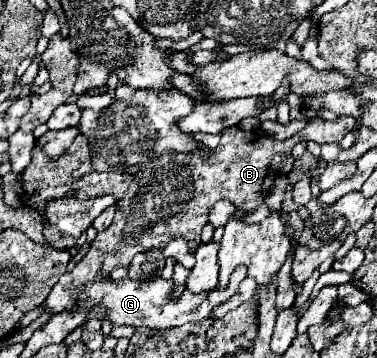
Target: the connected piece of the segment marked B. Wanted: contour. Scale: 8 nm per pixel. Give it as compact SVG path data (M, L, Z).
M338 116L336 120L314 120L294 138L284 142L258 130L246 132L242 128L226 128L222 132L218 148L214 148L210 154L194 150L188 154L168 152L158 156L134 176L132 188L128 188L126 196L118 200L118 210L108 230L98 232L96 240L90 246L90 252L50 290L48 300L44 300L46 312L58 314L71 309L80 286L92 280L96 272L110 274L120 264L128 266L138 252L146 252L152 248L162 250L166 248L170 238L186 238L192 250L196 250L200 244L200 230L208 222L208 212L214 202L230 198L230 202L240 210L256 210L268 196L278 176L278 166L282 158L292 152L298 140L304 138L318 144L338 144L354 126L356 118L352 116Z

